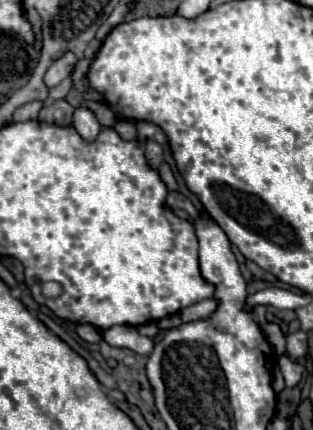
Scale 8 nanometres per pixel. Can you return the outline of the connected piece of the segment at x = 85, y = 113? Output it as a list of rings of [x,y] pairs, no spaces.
[[[75,108],[73,126],[89,142],[95,140],[97,134],[99,134],[99,130],[101,130],[101,124],[97,122],[97,116],[89,108]]]

